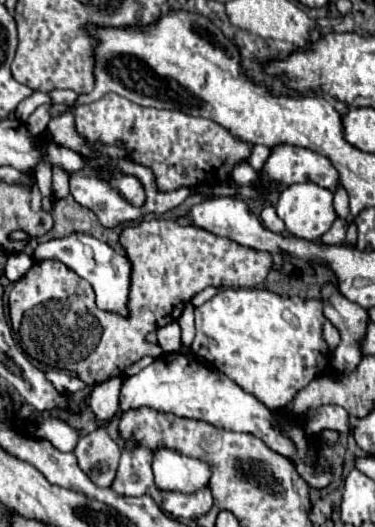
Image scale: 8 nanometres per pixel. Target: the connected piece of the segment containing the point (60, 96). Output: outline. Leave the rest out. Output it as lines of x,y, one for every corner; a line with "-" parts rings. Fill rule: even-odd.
54,90
54,92
50,92
50,98
52,98
52,102
72,104
78,98
78,94
74,90

